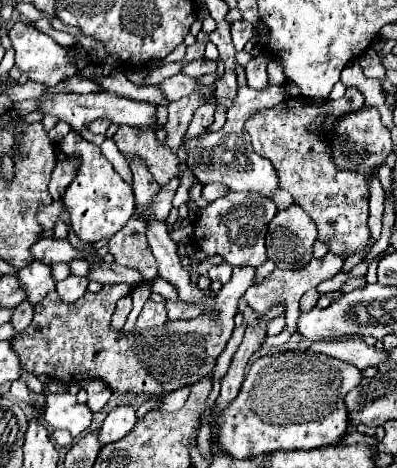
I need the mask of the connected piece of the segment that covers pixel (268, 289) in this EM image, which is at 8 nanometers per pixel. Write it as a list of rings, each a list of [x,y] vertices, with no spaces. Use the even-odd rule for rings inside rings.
[[[327,253],[327,255],[321,257],[321,259],[311,259],[311,263],[309,263],[307,267],[303,267],[301,271],[275,269],[263,283],[249,287],[249,291],[243,295],[243,299],[245,299],[259,315],[265,315],[273,303],[285,303],[285,329],[279,335],[267,336],[265,343],[268,346],[280,346],[289,341],[290,337],[297,330],[297,317],[301,315],[299,301],[301,297],[303,297],[303,293],[309,291],[309,289],[315,289],[323,279],[331,279],[333,275],[337,275],[337,273],[341,271],[343,263],[345,263],[345,255],[331,255],[331,253]]]

